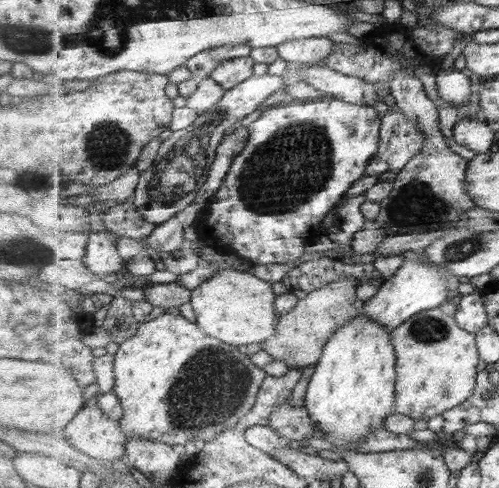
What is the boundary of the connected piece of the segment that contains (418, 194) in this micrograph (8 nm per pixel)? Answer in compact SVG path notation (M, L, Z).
M398 71L389 85L396 106L424 133L424 146L409 161L394 181L394 190L380 205L381 214L377 221L385 227L388 236L433 232L445 225L461 221L461 217L477 207L469 196L469 160L453 153L447 144L439 123L439 109L433 99L425 93L421 79Z

